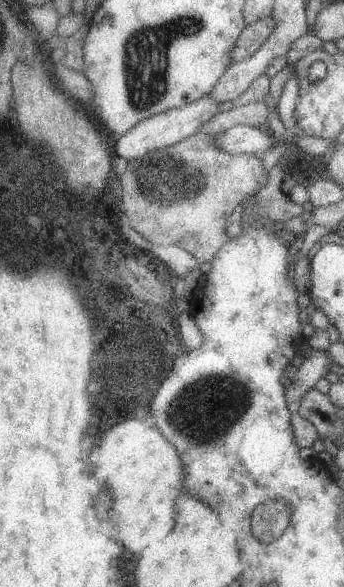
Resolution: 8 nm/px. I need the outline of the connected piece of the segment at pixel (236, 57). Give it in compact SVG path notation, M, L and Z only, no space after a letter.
M272 16L262 18L253 24L245 26L244 30L232 48L230 62L236 63L252 56L259 46L266 42L266 38L274 32Z

